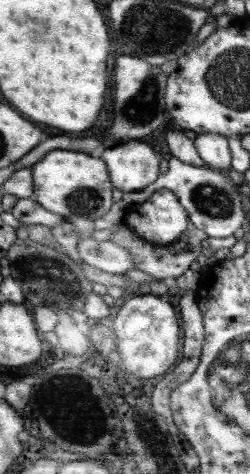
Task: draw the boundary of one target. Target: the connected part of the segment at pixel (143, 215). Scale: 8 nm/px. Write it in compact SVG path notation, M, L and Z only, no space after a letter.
M159 189L149 200L130 204L123 224L147 242L163 246L176 242L187 229L187 222L189 215L177 195L170 190Z

